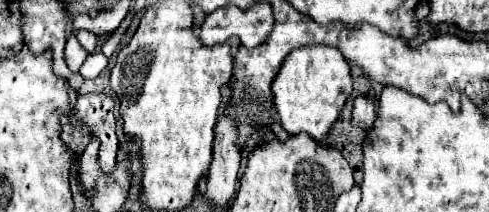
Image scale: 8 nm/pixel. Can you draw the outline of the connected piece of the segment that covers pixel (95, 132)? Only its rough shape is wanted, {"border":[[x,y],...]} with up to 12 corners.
{"border":[[107,93],[78,95],[74,118],[100,140],[98,166],[116,166],[114,100]]}

